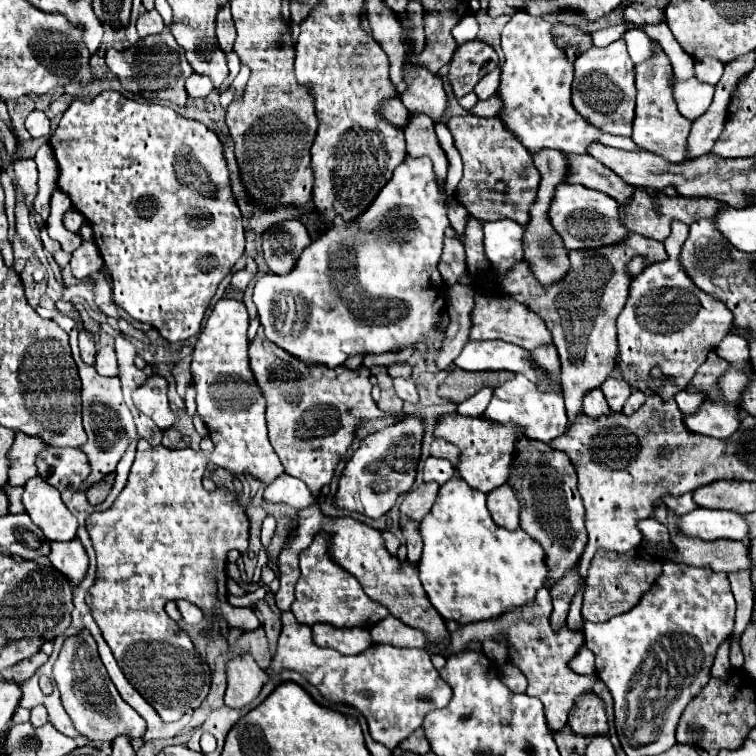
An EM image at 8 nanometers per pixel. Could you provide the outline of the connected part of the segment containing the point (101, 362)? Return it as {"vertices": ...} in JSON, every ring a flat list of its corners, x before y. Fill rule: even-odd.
{"vertices":[[102,347,96,355,96,371,104,377,116,377,118,375,118,361,114,347]]}

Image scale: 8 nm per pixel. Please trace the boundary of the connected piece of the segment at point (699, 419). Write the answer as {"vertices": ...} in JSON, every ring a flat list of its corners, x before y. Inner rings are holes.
{"vertices":[[726,335,720,345,716,347,716,353,728,361,728,369,724,371,724,375,718,379,718,387,720,387,720,397,718,399,706,399,696,413,682,413,682,423,688,431,698,433,698,435,708,435,708,437,716,437,716,439,728,439,742,423,742,413,744,409,740,409,740,399,748,387,748,381,752,375,750,373,750,349,748,343,740,337,740,335]]}

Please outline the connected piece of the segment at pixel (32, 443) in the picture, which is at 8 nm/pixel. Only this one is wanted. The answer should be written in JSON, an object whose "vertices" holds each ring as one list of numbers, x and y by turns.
{"vertices":[[16,431,14,447,10,449,10,485,24,485,28,479,36,477,36,455,46,449,46,443,40,437,28,437,22,431]]}

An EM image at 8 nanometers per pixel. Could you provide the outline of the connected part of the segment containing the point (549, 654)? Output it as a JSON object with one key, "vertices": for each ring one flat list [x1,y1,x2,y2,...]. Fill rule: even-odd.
{"vertices":[[542,587,536,593,534,601,526,603,524,607,510,609,504,615,498,615,496,619,460,625,456,633,450,633,452,639,450,639,446,649,448,649,448,655,454,655,454,653,462,651,472,641,486,641,486,639,492,639,500,633,508,635,508,641,510,641,508,661,522,669,522,673,528,679,526,695,542,701,548,727,552,731,558,731,558,729,566,727,568,711,572,709,572,701,576,699,576,695,582,695,584,691,592,691,596,677,594,675,592,677,576,675,568,667,568,659,572,659,576,655,576,651,584,645,584,633,582,631,570,631,570,629,566,629,566,625,558,633,554,633,550,623,548,623,550,613,552,613,552,599,550,599,548,589],[458,645,460,645,460,649,458,649]]}

